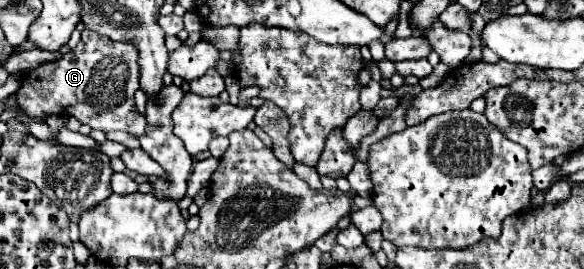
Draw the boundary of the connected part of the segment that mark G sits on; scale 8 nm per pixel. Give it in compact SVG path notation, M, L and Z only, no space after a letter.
M83 31L81 41L59 61L45 63L23 75L17 91L17 101L31 119L45 121L49 115L77 117L83 125L101 131L127 131L141 137L145 131L145 117L137 111L133 95L139 89L137 51L131 43L115 43L101 39L93 31Z

